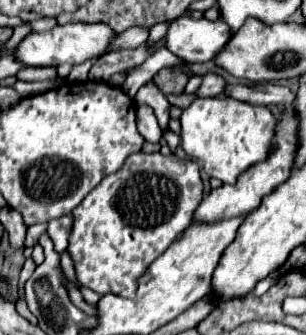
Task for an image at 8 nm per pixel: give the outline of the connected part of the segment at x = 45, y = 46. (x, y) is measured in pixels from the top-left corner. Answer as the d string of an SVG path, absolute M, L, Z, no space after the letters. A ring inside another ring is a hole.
M69 23L45 33L29 33L17 47L17 61L27 67L57 67L61 63L79 65L91 59L99 59L117 39L117 33L105 23Z

